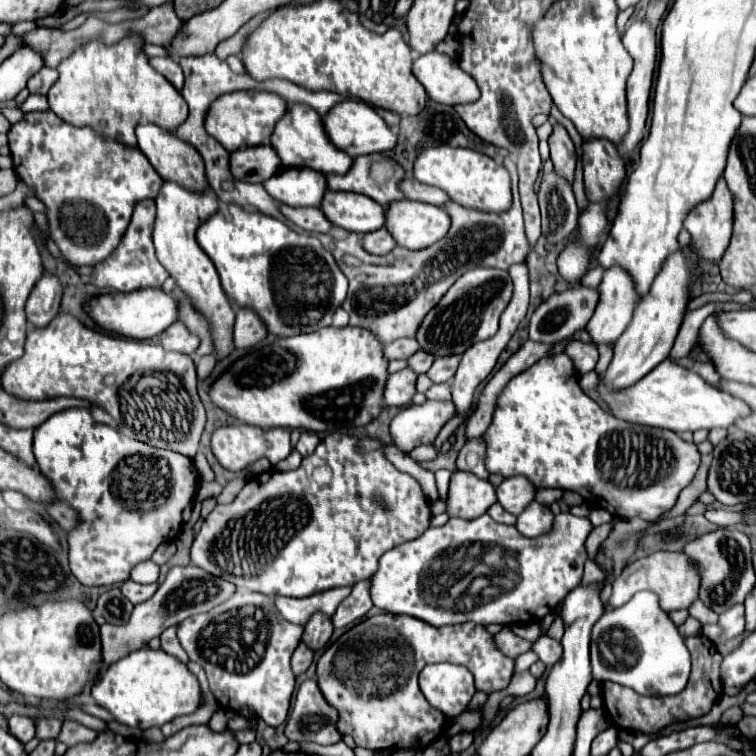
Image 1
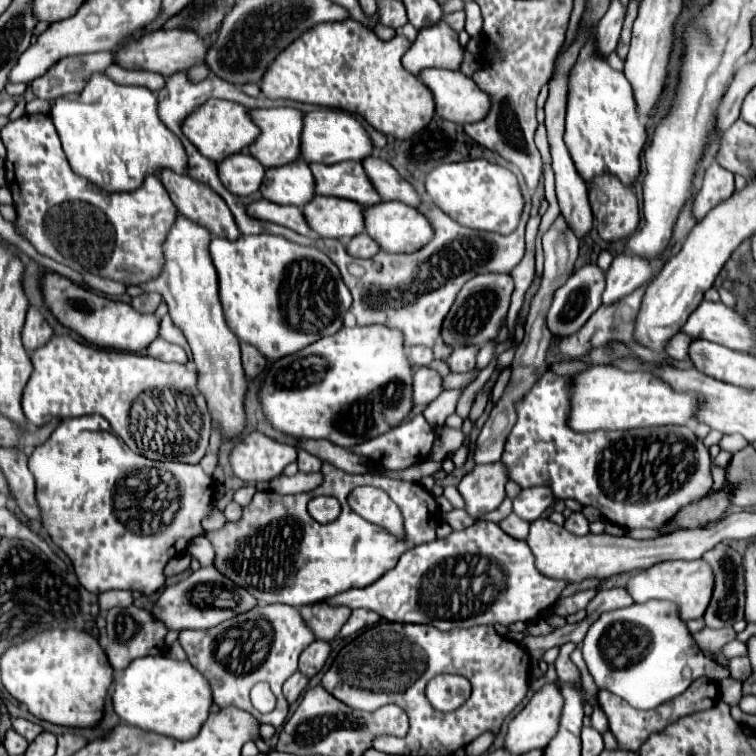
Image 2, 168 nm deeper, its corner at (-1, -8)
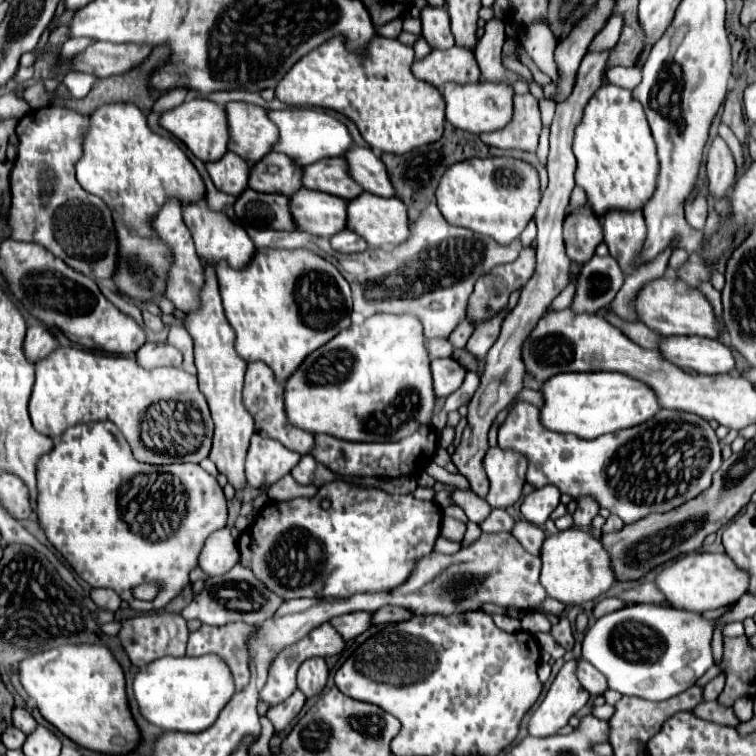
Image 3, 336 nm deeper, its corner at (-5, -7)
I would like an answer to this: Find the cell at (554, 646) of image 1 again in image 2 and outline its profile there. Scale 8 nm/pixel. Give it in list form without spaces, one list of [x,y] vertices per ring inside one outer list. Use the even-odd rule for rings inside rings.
[[[572,642],[560,646],[560,654],[558,654],[558,658],[554,660],[554,668],[556,668],[556,672],[558,672],[558,680],[574,682],[574,678],[580,678],[578,668],[576,668],[574,662],[570,660],[570,654],[572,654],[574,648],[576,648],[576,644],[572,644]]]

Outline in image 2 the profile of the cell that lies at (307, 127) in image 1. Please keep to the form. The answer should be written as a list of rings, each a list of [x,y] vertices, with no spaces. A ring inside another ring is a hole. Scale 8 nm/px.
[[[264,108],[250,110],[254,122],[262,130],[262,138],[250,146],[250,154],[266,168],[278,168],[302,160],[300,134],[304,126],[304,112],[296,108]]]

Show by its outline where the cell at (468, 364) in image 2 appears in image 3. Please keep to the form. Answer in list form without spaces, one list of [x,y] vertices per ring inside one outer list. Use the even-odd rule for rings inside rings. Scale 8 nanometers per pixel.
[[[502,309],[500,313],[496,313],[496,317],[492,319],[486,319],[486,321],[480,321],[466,345],[466,349],[478,357],[478,359],[484,359],[484,355],[488,353],[488,349],[494,345],[494,341],[498,339],[498,333],[500,333],[500,327],[502,327],[502,321],[504,317],[508,315],[510,311],[508,309]]]

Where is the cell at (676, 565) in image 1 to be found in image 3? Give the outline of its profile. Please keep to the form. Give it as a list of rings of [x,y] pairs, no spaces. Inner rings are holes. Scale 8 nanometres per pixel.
[[[690,553],[676,561],[670,561],[656,579],[658,589],[666,595],[666,601],[686,611],[704,613],[730,603],[736,603],[748,591],[750,575],[726,555],[726,553]]]

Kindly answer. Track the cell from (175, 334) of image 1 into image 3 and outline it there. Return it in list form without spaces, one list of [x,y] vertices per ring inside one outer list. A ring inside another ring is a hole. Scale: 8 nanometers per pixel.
[[[146,341],[136,351],[136,361],[144,369],[154,369],[154,367],[180,367],[182,365],[182,355],[178,353],[178,349],[174,349],[168,343],[152,343],[152,341]]]

